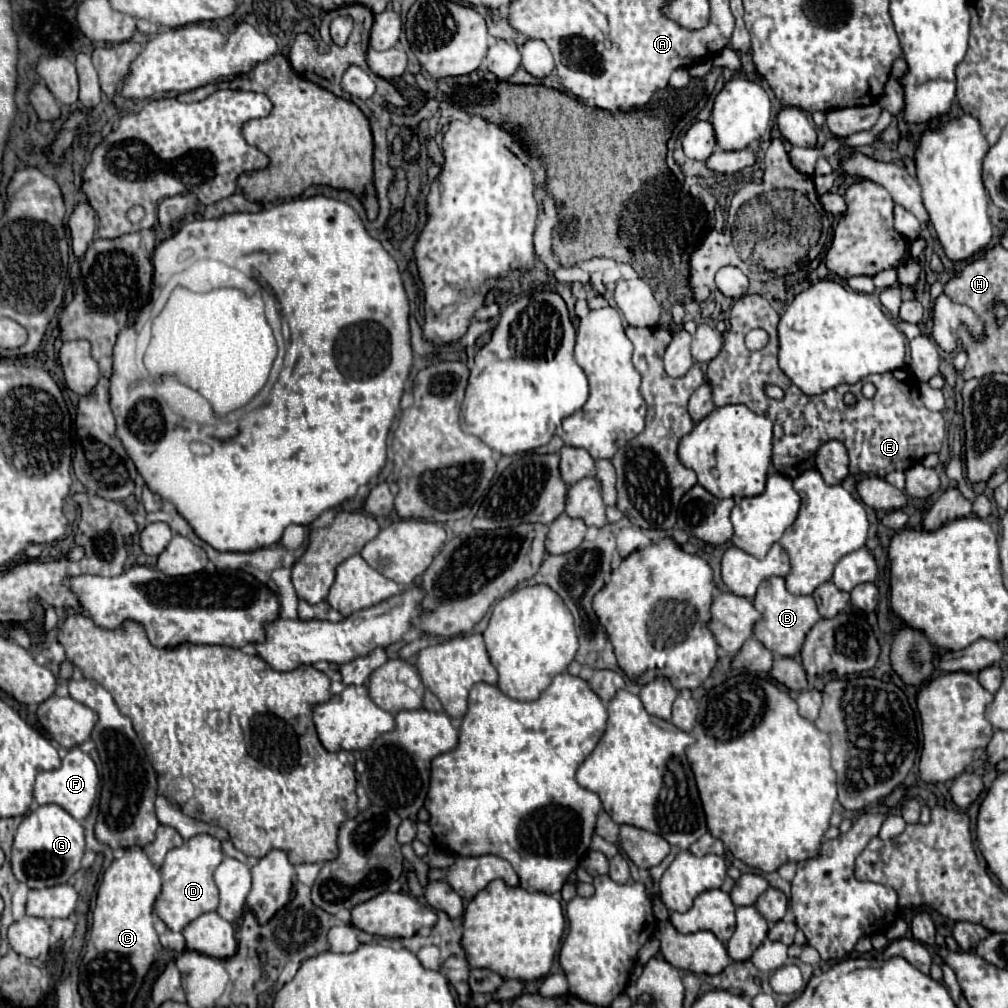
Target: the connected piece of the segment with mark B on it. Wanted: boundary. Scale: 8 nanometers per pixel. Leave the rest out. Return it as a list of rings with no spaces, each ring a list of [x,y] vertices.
[[[770,577],[760,583],[754,607],[762,613],[762,621],[756,623],[754,637],[770,651],[782,657],[794,657],[800,653],[806,633],[814,627],[814,623],[820,621],[820,613],[816,609],[812,595],[794,595],[786,589],[786,583],[782,577]]]

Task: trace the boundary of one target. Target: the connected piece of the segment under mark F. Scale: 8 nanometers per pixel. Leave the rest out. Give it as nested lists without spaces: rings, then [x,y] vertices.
[[[74,747],[68,751],[68,755],[62,759],[62,767],[54,769],[54,771],[42,771],[36,777],[36,785],[34,785],[34,799],[38,805],[60,805],[62,809],[66,809],[74,819],[82,821],[86,819],[86,815],[90,813],[96,793],[98,793],[98,769],[96,763],[92,761],[90,755],[82,753],[80,747]]]

